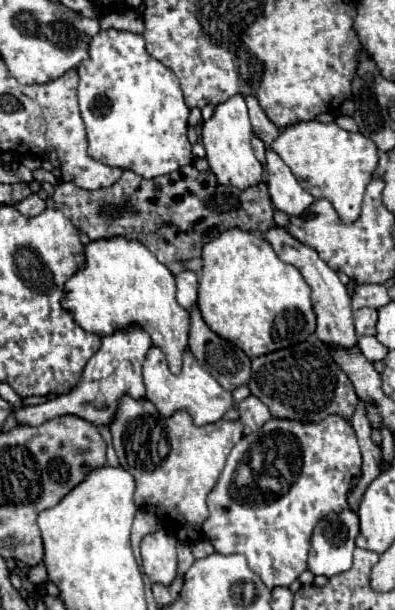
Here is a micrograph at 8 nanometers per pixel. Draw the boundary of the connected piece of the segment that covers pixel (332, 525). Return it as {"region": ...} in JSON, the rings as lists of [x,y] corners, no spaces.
{"region":[[[353,510],[331,512],[313,530],[309,550],[309,570],[313,574],[335,576],[353,564],[355,540],[359,536],[359,518]]]}

